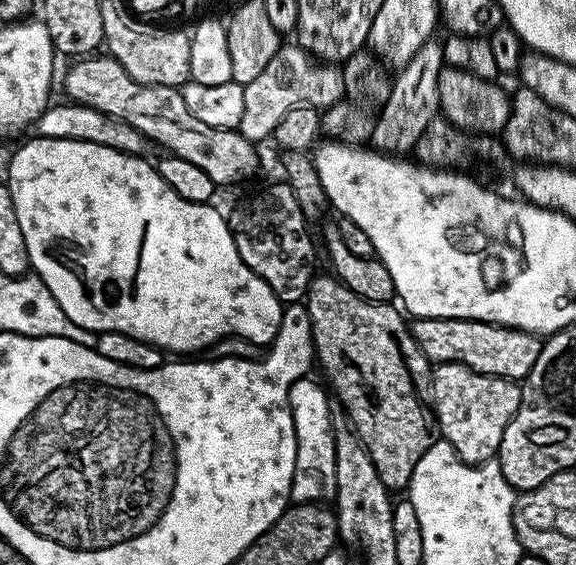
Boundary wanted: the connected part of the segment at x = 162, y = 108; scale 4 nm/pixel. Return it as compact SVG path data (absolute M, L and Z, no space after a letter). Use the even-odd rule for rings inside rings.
M82 57L66 71L66 76L61 76L60 87L66 90L65 98L72 103L79 103L84 107L91 107L100 113L104 113L113 119L122 119L132 129L136 129L151 144L159 143L163 152L184 157L184 161L192 161L199 169L204 169L208 177L216 185L222 183L238 183L241 179L246 179L249 175L254 175L258 171L258 150L253 143L249 143L237 129L232 131L221 131L212 129L212 125L204 125L204 121L199 121L197 117L192 117L188 113L188 105L184 105L184 97L177 87L165 87L164 85L148 85L147 83L137 83L134 78L127 73L116 60L109 57Z

